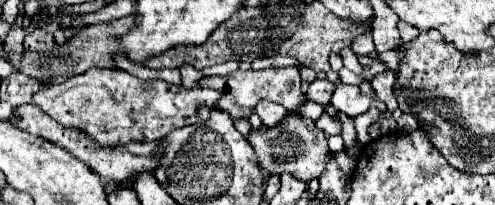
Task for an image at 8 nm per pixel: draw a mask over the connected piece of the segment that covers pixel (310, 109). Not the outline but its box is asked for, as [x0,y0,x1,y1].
[299,101,325,119]

